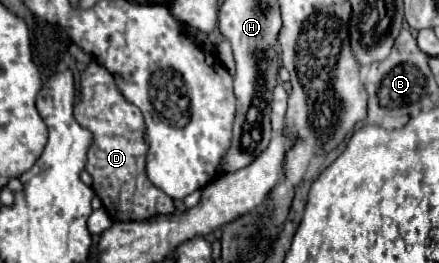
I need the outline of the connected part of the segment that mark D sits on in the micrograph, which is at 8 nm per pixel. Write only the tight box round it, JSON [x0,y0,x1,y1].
[74,61,174,221]

